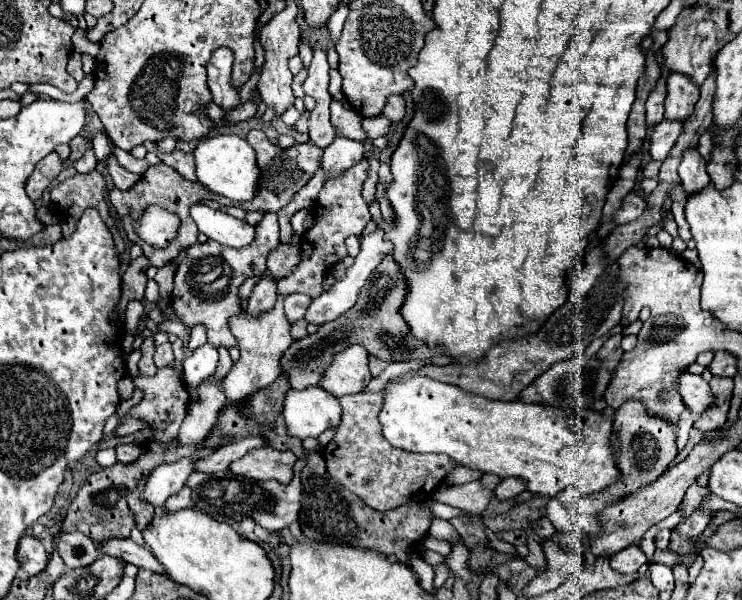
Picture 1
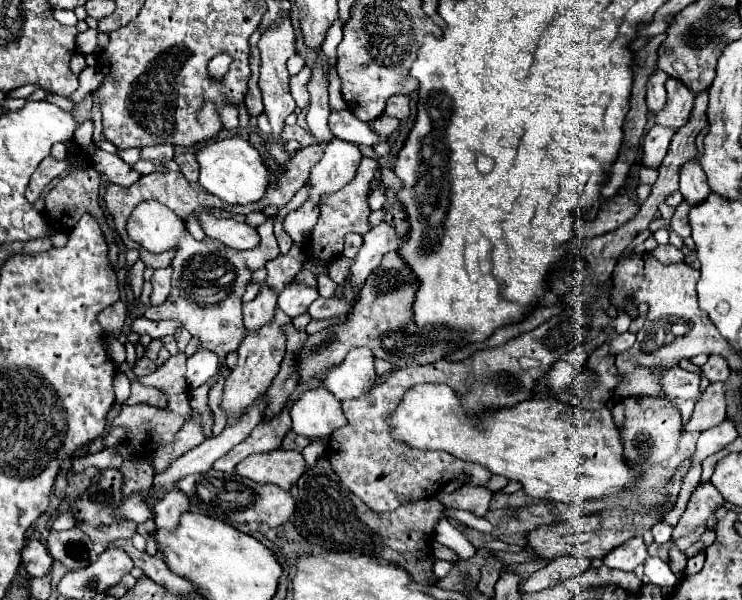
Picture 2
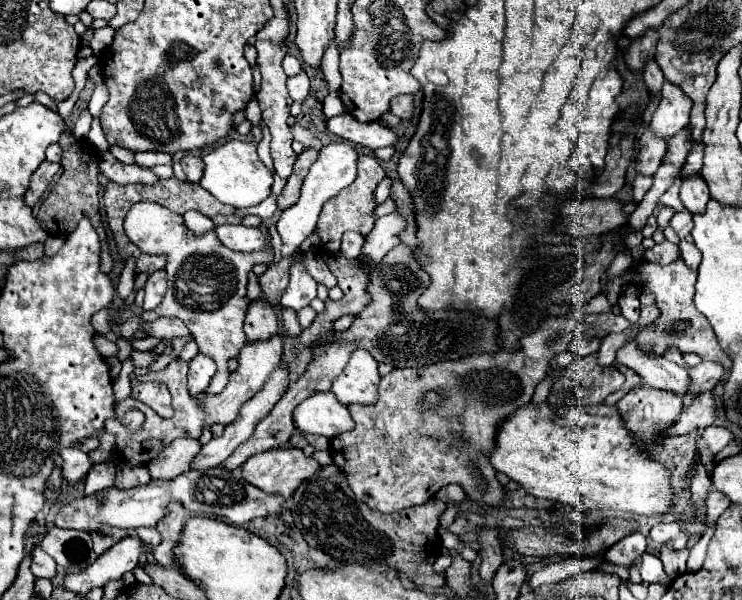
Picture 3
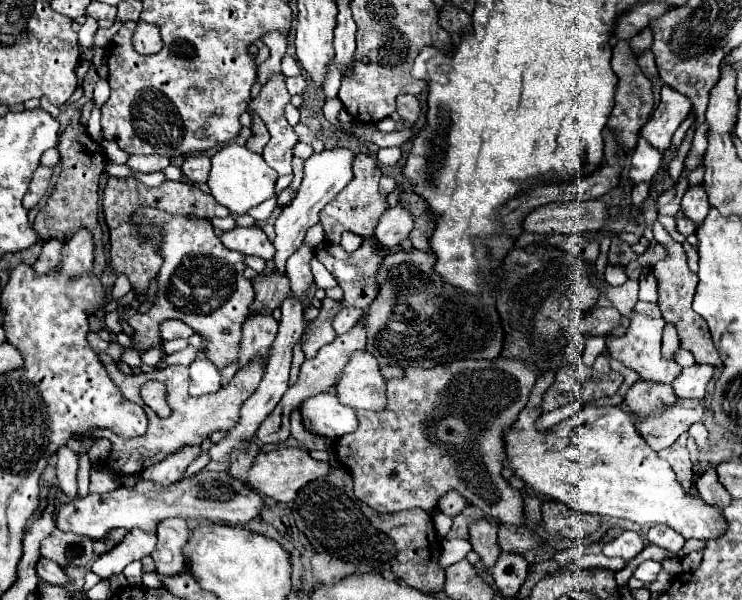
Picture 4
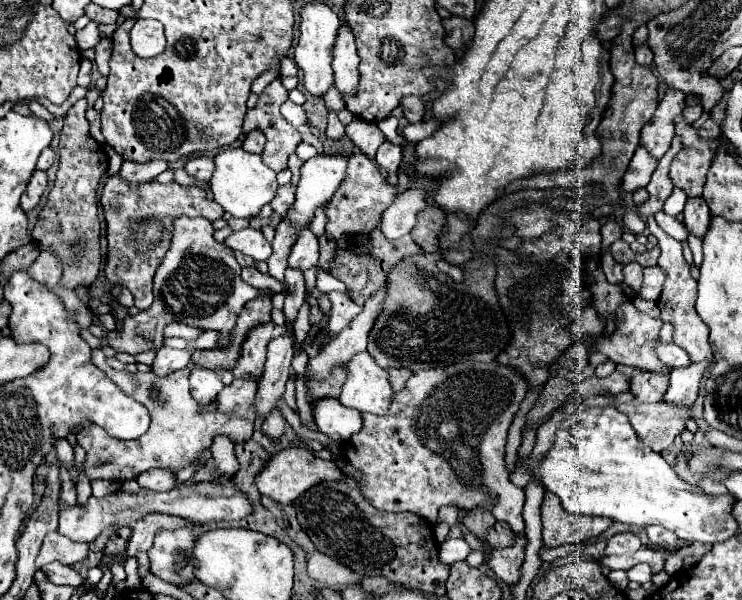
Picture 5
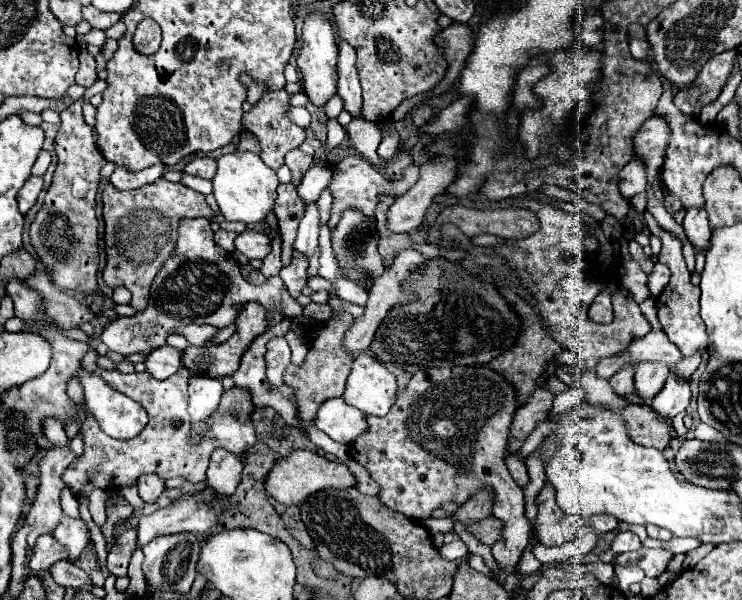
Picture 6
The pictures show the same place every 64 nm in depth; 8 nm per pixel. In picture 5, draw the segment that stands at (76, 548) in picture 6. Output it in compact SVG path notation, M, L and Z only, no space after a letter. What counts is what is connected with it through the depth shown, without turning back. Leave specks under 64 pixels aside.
M210 478L206 482L196 484L180 484L168 492L146 492L146 488L140 488L136 494L128 492L114 492L104 498L88 498L88 504L74 504L74 506L62 506L60 520L58 520L58 532L62 536L68 536L70 540L96 540L106 528L112 526L134 526L138 520L144 520L148 514L170 514L170 516L182 516L190 522L214 522L214 520L244 520L248 514L252 514L252 504L246 492L238 492L236 484L228 478Z

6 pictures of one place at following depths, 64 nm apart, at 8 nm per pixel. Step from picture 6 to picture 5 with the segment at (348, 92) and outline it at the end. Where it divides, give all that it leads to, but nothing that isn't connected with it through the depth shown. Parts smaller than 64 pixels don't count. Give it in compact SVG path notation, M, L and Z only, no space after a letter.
M342 20L342 26L338 28L336 44L334 44L334 80L336 88L340 92L354 92L358 86L358 54L354 44L354 34L350 32L350 24Z

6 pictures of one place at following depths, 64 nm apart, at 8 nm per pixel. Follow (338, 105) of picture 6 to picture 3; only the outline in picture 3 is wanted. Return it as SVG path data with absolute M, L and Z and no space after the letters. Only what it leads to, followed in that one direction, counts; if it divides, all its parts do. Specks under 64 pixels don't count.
M334 40L328 44L324 58L322 58L322 72L328 80L328 90L340 90L342 78L338 72L338 48L334 46Z

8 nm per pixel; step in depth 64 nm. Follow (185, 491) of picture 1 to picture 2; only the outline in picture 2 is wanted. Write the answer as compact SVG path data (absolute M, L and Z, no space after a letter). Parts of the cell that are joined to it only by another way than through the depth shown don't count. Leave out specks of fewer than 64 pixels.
M170 492L156 504L156 526L174 530L178 526L180 514L190 510L190 500L186 500L184 492Z

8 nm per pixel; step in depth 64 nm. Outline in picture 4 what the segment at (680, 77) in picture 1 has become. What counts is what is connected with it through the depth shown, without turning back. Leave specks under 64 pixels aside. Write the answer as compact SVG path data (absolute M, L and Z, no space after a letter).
M664 84L662 94L660 94L660 104L656 106L652 118L642 128L640 134L654 148L658 148L662 152L668 150L672 134L686 120L686 116L690 114L690 108L692 108L692 102L686 96L682 96L678 90Z

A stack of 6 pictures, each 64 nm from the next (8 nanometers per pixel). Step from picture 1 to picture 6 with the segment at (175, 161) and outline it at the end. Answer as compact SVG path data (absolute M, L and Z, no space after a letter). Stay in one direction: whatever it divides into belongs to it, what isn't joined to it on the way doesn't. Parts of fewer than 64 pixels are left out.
M194 158L192 162L186 164L184 172L206 178L206 180L212 180L214 174L216 174L216 160L214 158Z

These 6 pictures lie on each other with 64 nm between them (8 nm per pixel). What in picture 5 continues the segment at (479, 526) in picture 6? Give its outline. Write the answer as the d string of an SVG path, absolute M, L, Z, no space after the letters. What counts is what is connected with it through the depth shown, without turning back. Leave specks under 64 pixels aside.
M496 522L486 534L486 540L492 548L508 548L510 544L514 544L516 538L518 536L514 536L512 528L508 528L506 522Z

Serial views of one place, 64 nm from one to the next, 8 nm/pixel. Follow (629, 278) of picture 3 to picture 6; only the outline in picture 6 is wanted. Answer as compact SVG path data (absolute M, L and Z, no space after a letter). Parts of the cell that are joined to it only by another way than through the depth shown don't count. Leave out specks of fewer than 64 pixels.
M648 210L644 212L644 222L646 222L650 234L658 236L658 238L662 240L662 250L660 250L658 260L660 260L662 264L666 264L666 266L670 268L670 272L672 272L670 282L668 282L668 286L664 288L662 296L656 298L656 302L658 302L658 304L656 304L656 308L658 308L658 320L660 320L664 332L672 334L672 342L674 342L686 356L704 354L704 352L708 350L708 338L706 338L706 326L702 324L702 318L700 318L700 314L698 314L698 310L700 310L700 306L698 306L700 288L696 288L696 286L690 282L690 272L688 272L686 262L684 262L684 258L682 258L682 242L680 242L676 236L664 232Z

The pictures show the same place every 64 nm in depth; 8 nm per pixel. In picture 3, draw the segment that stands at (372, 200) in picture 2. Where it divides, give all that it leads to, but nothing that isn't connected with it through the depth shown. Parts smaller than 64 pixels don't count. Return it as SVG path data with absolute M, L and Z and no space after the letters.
M385 177L376 187L374 191L374 199L377 204L382 204L390 196L390 188L392 180Z

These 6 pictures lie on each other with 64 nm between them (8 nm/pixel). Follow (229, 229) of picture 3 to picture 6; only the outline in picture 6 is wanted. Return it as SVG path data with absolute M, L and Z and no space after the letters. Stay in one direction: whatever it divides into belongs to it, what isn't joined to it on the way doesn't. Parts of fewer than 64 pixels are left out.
M246 230L242 234L236 236L234 246L238 252L242 252L246 258L258 258L264 260L270 252L270 238L262 232L254 232L254 230Z

